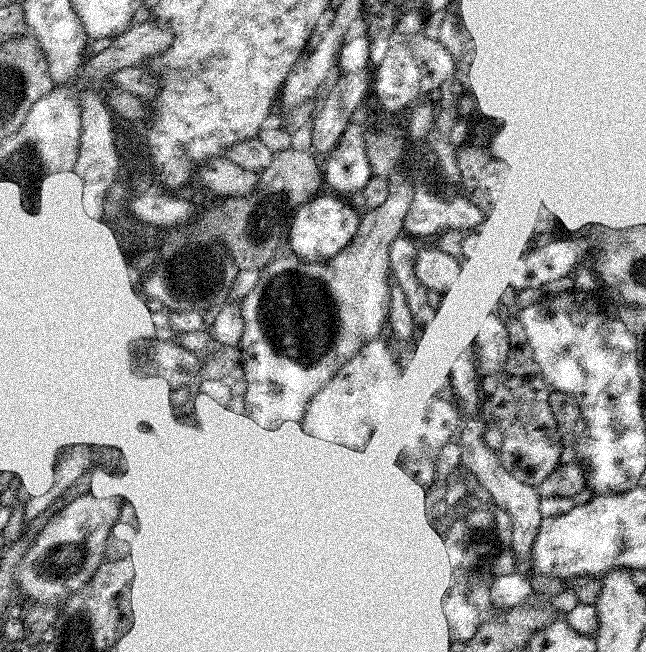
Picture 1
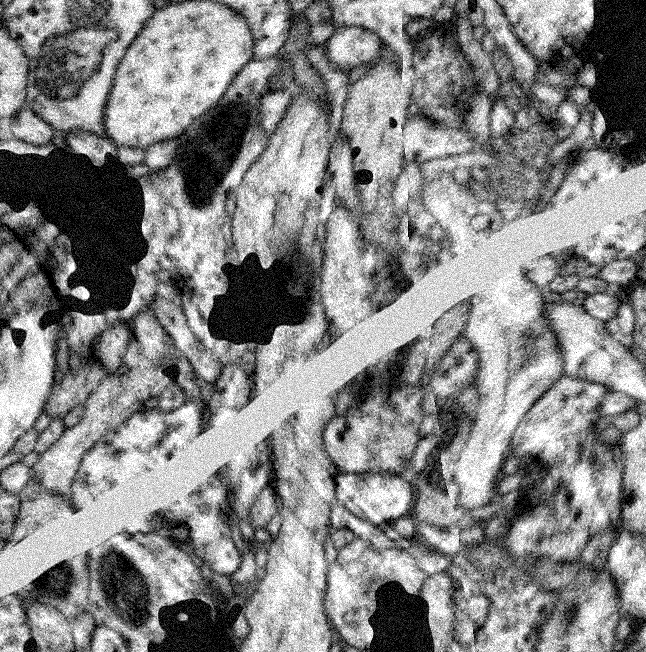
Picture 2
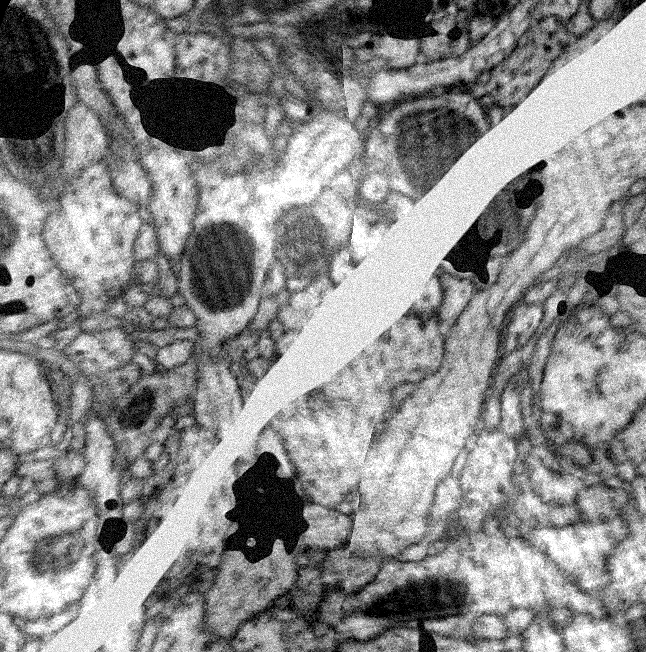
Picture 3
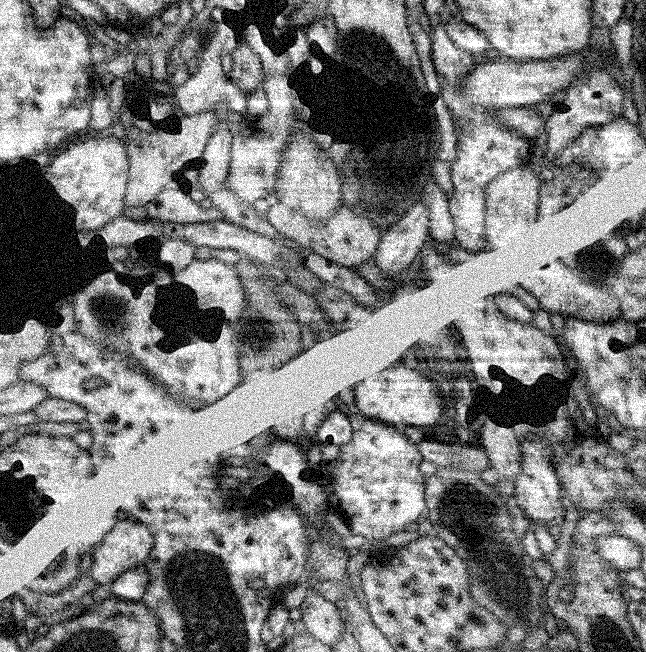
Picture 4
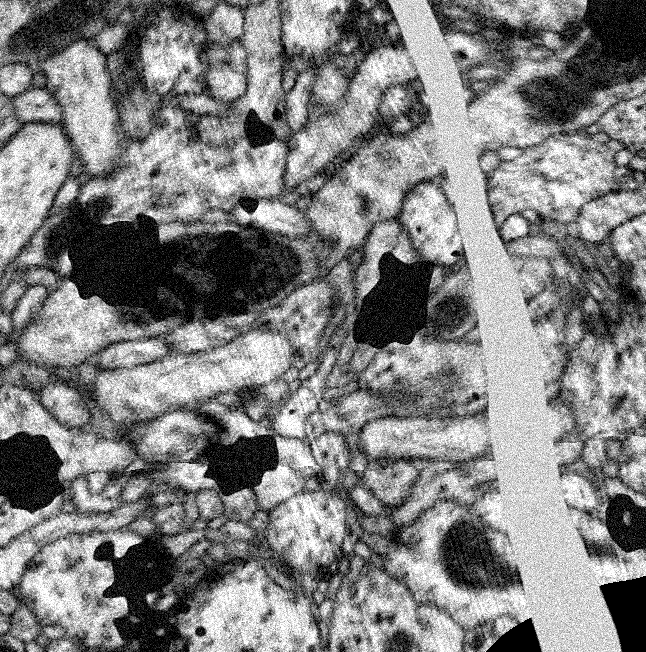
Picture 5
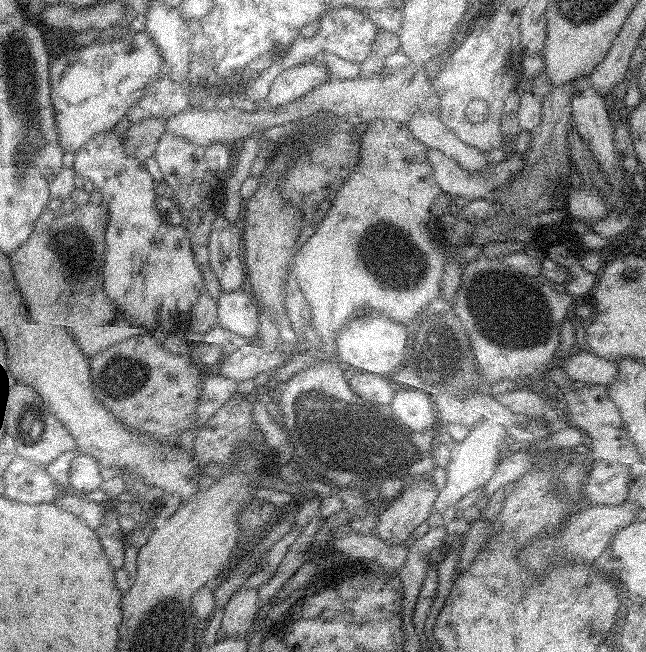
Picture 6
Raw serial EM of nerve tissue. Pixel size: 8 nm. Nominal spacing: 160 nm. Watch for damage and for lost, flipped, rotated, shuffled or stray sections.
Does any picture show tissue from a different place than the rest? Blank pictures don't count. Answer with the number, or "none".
none

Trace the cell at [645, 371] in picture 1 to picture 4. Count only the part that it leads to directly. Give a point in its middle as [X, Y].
[511, 200]

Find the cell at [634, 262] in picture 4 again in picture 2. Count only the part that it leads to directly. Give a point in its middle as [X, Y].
[110, 347]

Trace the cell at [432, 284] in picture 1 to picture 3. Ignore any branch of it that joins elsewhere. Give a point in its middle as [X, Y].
[524, 321]

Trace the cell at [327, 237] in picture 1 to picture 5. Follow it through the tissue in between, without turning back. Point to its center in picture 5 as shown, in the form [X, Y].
[435, 226]

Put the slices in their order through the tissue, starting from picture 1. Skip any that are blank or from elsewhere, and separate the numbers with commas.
1, 6, 3, 2, 5, 4

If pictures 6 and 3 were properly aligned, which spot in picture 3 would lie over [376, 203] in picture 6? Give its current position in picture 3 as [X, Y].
[343, 418]

